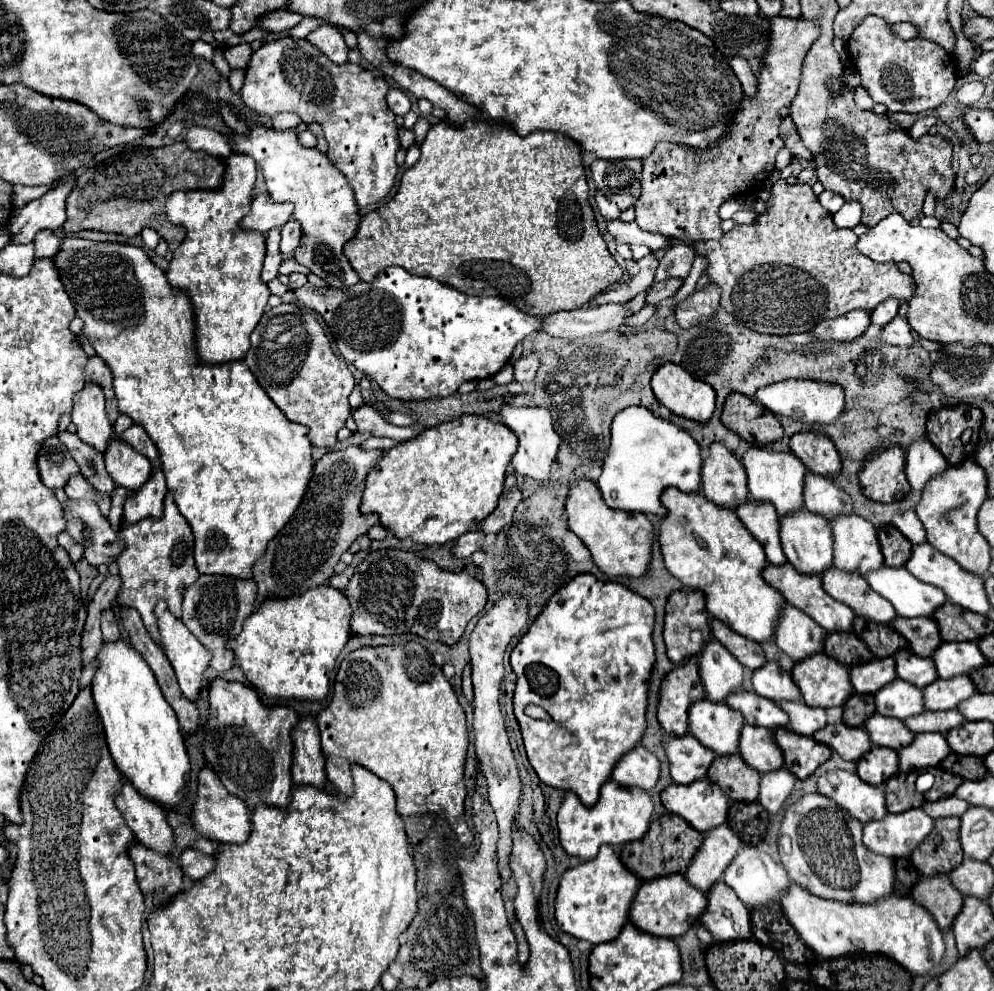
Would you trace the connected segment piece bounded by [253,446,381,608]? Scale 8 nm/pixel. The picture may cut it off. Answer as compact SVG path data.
M349 446L345 450L325 454L321 462L315 464L313 480L303 504L281 534L271 540L267 554L257 560L253 568L257 582L255 608L259 608L259 604L267 598L301 596L315 586L327 584L329 578L335 576L335 566L341 554L379 522L377 514L363 516L359 512L365 476L369 468L375 466L379 456L381 450L361 450L359 446Z

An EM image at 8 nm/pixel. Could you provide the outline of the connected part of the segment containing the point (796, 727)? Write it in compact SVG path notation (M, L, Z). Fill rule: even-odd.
M783 700L779 706L789 714L789 728L801 736L813 736L827 724L823 708L809 708L801 700Z

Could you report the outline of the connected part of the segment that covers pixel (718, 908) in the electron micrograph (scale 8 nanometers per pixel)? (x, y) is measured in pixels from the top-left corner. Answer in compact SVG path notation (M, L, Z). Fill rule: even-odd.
M713 884L705 896L707 908L697 922L697 936L703 946L719 944L721 940L753 938L749 910L737 900L737 894L727 884Z

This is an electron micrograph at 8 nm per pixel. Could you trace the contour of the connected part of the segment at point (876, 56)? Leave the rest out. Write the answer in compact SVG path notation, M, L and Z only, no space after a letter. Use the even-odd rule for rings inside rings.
M867 16L849 38L849 56L861 72L861 86L875 102L881 102L889 112L919 114L937 108L955 88L957 64L953 56L939 44L923 38L903 40L891 32L891 24L879 16Z

